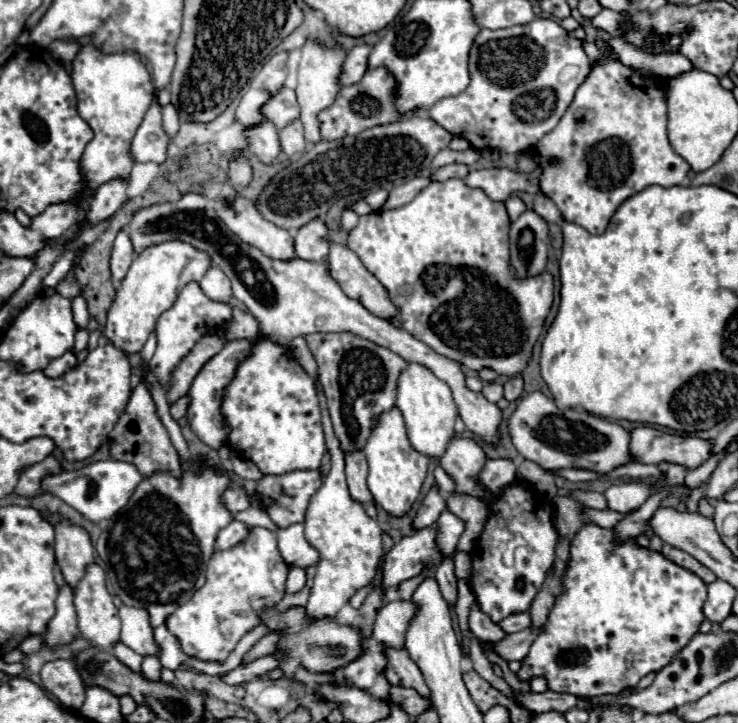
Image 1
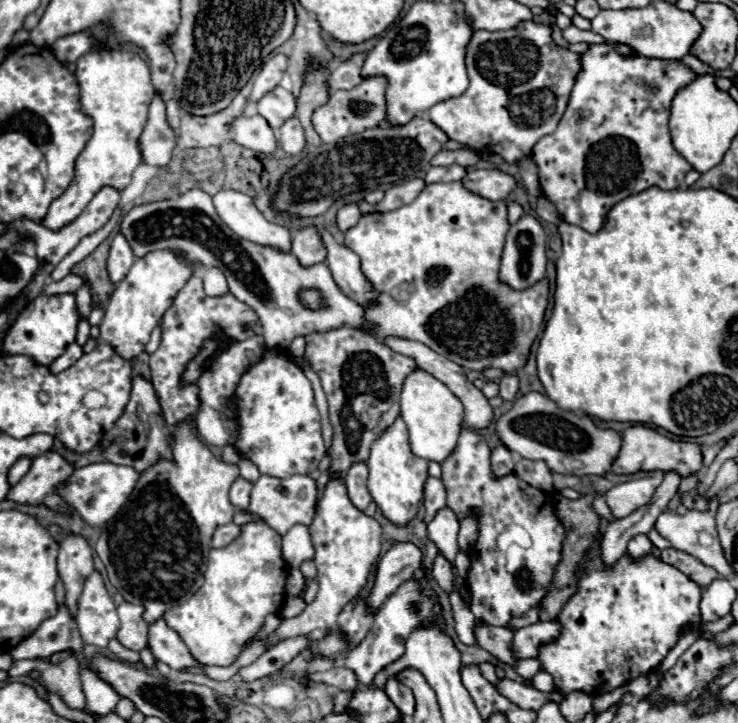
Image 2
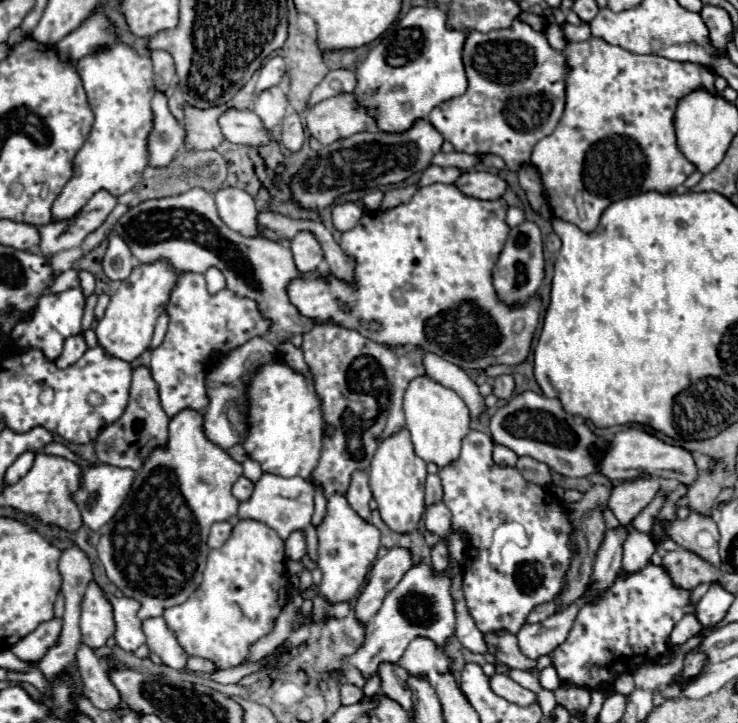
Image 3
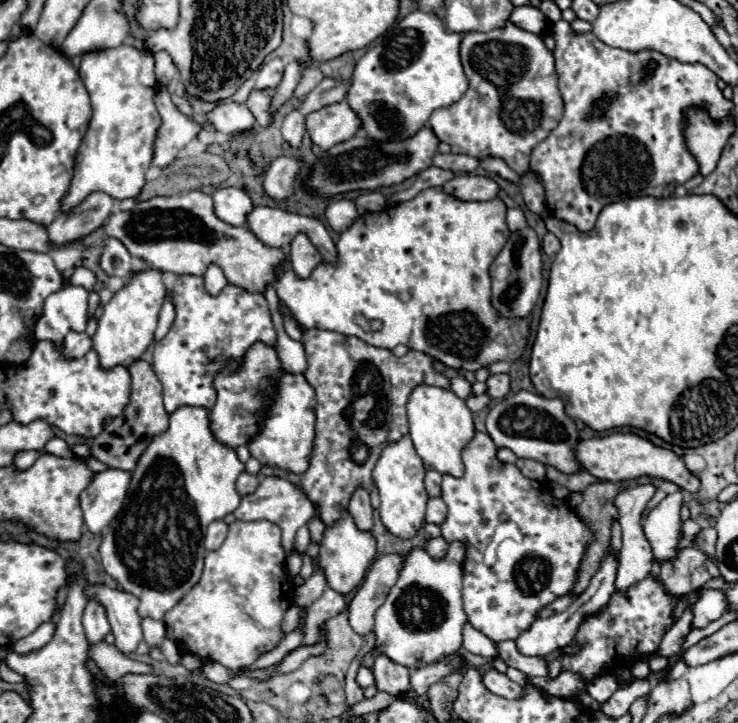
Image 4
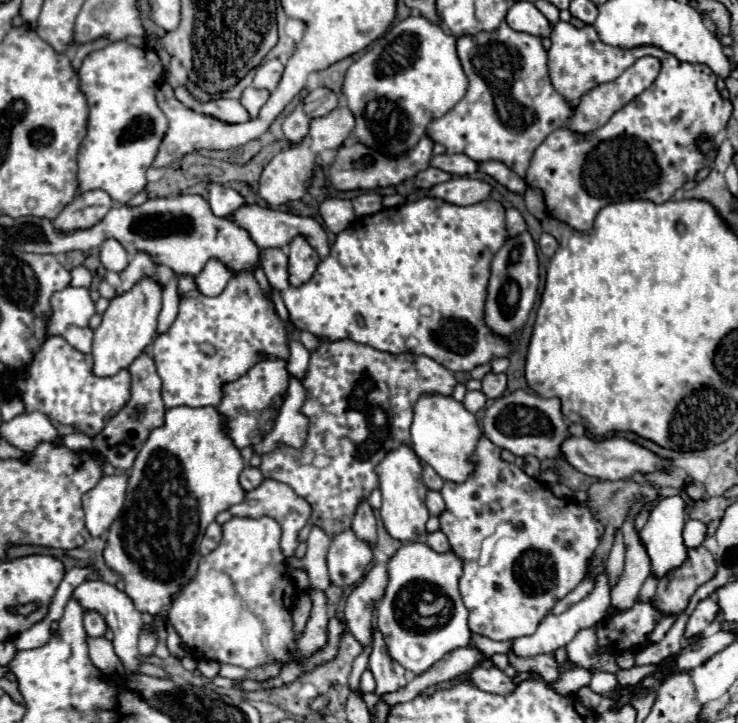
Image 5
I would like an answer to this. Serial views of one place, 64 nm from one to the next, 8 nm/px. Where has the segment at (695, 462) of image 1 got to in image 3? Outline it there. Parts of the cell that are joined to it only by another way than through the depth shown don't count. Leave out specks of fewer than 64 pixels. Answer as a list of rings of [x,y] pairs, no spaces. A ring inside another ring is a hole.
[[[628,428],[628,430],[618,432],[612,438],[610,450],[602,458],[600,474],[608,476],[610,480],[632,480],[632,478],[638,478],[638,476],[674,478],[674,480],[690,486],[690,484],[694,484],[694,480],[698,476],[698,468],[694,464],[690,450],[686,450],[682,446],[666,444],[660,438],[656,438],[654,434],[650,434],[642,428]]]

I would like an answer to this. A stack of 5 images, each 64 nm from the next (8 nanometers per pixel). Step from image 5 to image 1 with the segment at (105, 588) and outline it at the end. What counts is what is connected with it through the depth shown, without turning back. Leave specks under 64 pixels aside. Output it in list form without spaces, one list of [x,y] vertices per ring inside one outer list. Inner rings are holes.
[[[120,608],[122,634],[120,640],[138,652],[140,656],[158,656],[158,646],[154,642],[154,628],[150,626],[150,616],[144,608]]]

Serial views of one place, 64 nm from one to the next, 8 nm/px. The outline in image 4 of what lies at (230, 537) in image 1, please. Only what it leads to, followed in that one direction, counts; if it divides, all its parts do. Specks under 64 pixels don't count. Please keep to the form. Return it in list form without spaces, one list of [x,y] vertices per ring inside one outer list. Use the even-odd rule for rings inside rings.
[[[216,520],[208,526],[208,532],[206,532],[206,538],[204,538],[204,546],[206,550],[216,550],[222,546],[224,538],[226,538],[226,532],[228,532],[228,524],[222,522],[222,520]]]

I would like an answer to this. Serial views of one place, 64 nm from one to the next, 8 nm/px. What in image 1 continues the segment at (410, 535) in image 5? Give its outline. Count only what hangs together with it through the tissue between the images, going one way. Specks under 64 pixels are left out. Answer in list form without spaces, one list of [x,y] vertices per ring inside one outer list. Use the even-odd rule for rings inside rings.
[[[396,406],[378,416],[378,422],[372,428],[370,438],[364,444],[364,454],[366,454],[368,470],[370,470],[368,488],[374,496],[374,502],[380,504],[392,516],[406,514],[420,494],[420,488],[428,470],[428,456],[410,446],[402,412]]]

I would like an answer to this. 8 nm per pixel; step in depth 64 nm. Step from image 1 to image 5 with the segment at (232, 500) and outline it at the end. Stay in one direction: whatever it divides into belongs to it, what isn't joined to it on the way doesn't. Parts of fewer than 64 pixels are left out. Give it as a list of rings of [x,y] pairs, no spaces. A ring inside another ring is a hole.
[[[246,466],[240,474],[240,486],[248,492],[248,490],[254,490],[256,486],[260,486],[260,482],[264,480],[264,476],[260,476],[260,470],[258,468],[250,468]]]

